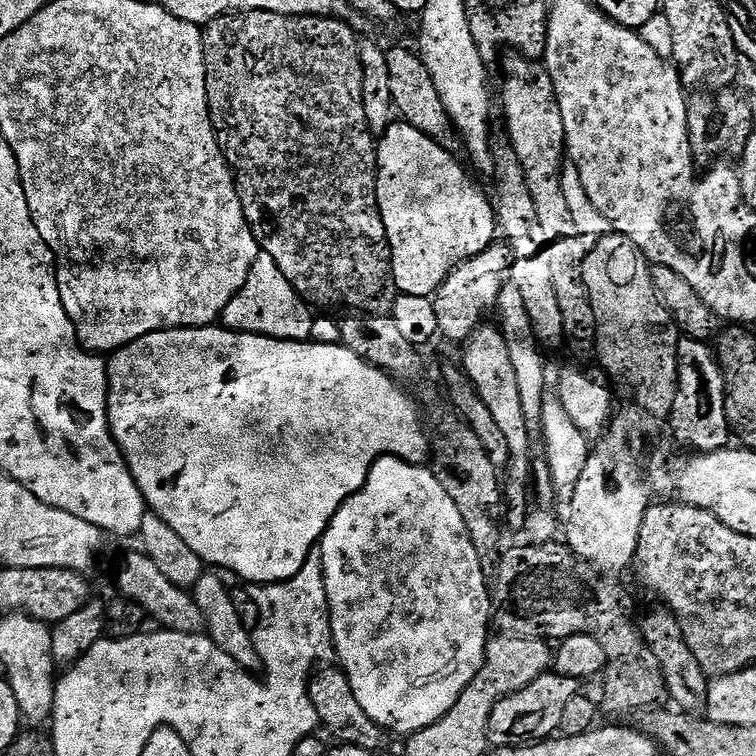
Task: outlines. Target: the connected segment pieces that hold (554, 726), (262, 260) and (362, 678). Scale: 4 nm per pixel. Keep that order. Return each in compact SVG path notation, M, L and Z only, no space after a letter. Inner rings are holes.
M545 674L534 678L522 690L509 696L501 696L488 722L488 742L496 748L523 746L547 740L559 729L562 722L562 709L570 698L581 695L581 681L555 674Z
M261 252L242 290L238 290L238 294L226 306L222 324L234 332L253 332L275 340L307 341L312 335L313 319L313 309L301 298L296 287L286 278L286 274L282 274L278 262L274 262L270 254Z
M382 456L374 461L374 468L370 470L367 487L346 502L335 517L328 539L323 548L322 566L324 567L324 585L328 599L328 617L332 623L332 648L340 661L349 680L350 689L362 706L366 717L374 721L385 733L397 732L401 738L407 738L413 732L422 730L434 722L438 722L458 702L462 690L470 686L470 682L478 674L484 664L484 652L488 649L490 631L488 619L494 616L494 600L490 595L490 588L484 585L486 573L479 561L474 542L470 542L470 534L466 530L466 522L462 522L462 514L458 514L458 506L446 494L442 482L438 482L436 473L419 464L408 464L399 460L397 456Z

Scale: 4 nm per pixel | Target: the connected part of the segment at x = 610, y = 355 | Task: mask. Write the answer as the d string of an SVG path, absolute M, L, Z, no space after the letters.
M619 234L601 236L593 244L582 267L596 319L594 347L603 371L632 391L632 400L642 415L656 420L671 417L678 382L676 351L682 333L654 290L650 262L634 242Z

